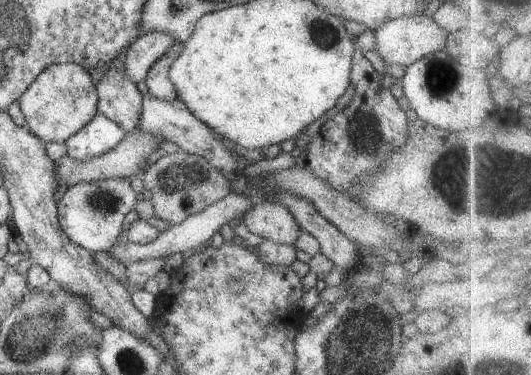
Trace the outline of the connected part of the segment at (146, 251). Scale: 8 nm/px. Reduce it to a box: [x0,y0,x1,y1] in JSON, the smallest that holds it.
[109,192,257,266]

